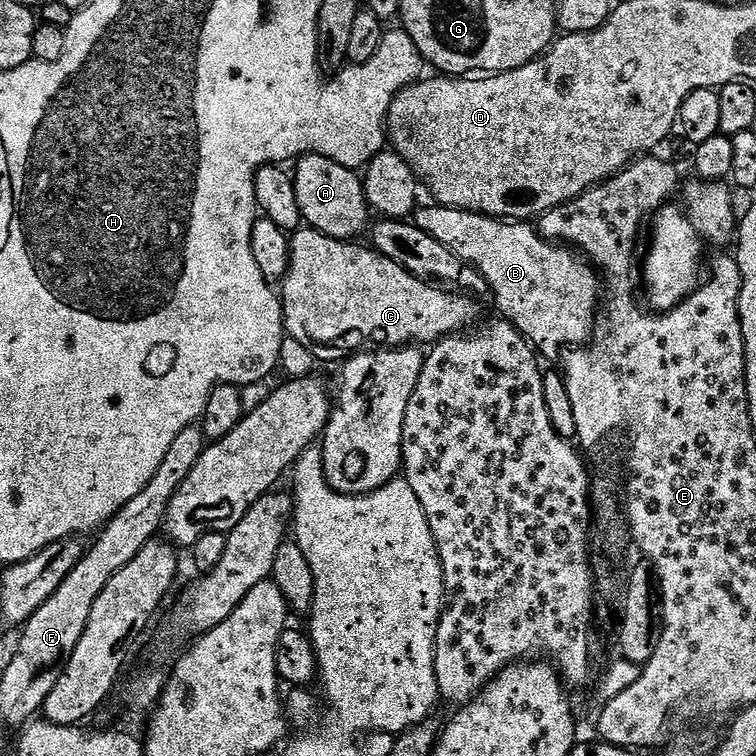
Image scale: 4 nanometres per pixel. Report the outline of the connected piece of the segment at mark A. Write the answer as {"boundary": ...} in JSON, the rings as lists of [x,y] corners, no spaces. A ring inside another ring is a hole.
{"boundary":[[[304,154],[295,161],[294,167],[296,204],[307,227],[335,240],[347,241],[359,237],[356,235],[369,227],[368,196],[363,182],[352,173],[355,171],[349,165],[334,162],[330,156]]]}

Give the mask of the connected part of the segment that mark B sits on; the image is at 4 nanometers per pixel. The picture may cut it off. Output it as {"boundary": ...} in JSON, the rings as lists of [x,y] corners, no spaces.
{"boundary":[[[435,202],[429,205],[429,208],[417,207],[414,213],[418,230],[426,230],[430,238],[438,238],[446,250],[453,252],[465,265],[472,267],[473,264],[484,275],[489,290],[496,295],[497,306],[504,311],[501,312],[503,319],[513,324],[545,361],[554,359],[556,355],[557,359],[569,346],[583,345],[593,335],[594,321],[598,316],[596,303],[600,300],[600,280],[592,269],[595,267],[583,255],[577,254],[571,247],[544,239],[528,222],[497,220],[494,216],[448,208]]]}

